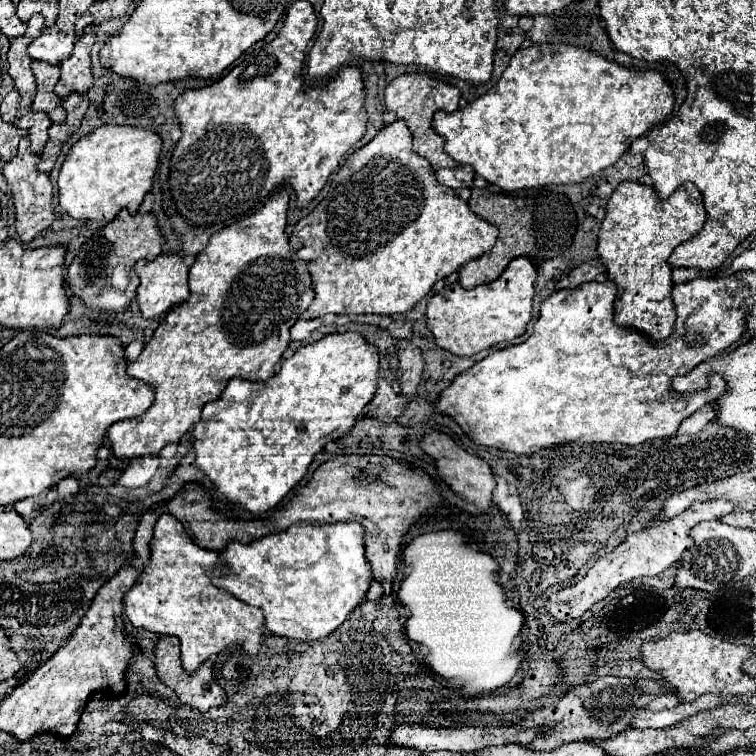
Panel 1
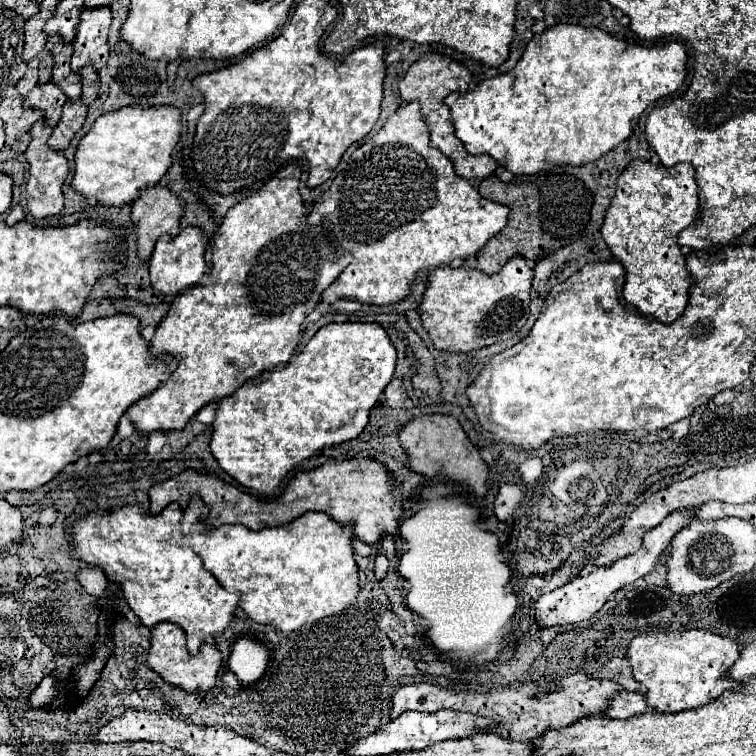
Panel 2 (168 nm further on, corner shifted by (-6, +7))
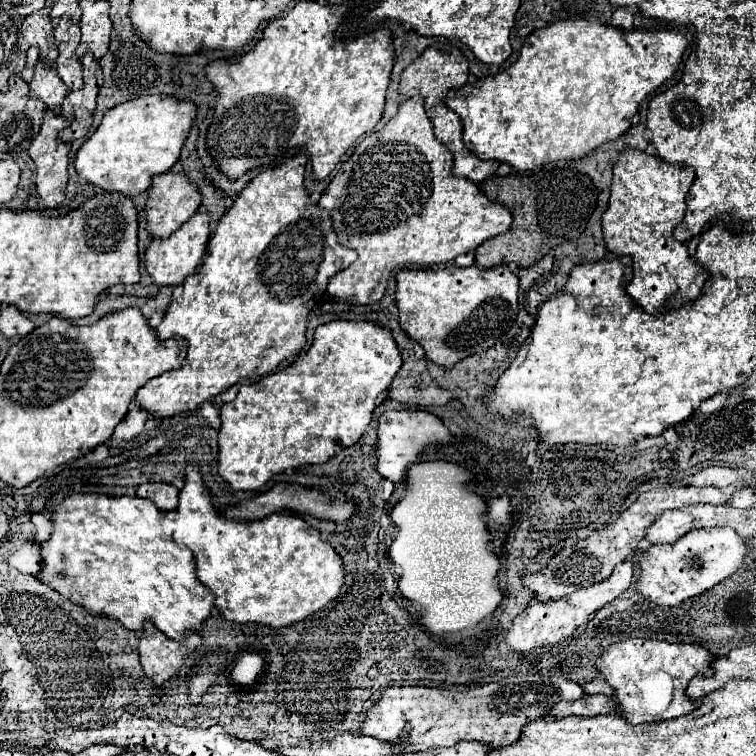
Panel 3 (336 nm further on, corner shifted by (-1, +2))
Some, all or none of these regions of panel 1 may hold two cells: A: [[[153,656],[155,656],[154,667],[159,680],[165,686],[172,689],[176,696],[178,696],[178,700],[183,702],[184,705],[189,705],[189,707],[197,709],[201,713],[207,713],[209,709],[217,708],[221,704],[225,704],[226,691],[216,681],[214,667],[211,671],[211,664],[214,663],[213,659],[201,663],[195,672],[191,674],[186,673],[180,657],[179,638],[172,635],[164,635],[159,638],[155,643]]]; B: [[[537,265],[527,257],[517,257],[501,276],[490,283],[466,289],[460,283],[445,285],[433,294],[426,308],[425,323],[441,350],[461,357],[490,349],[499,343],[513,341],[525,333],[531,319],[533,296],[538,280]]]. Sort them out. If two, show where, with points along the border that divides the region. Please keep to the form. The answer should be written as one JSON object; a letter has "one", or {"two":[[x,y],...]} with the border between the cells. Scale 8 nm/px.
{"A":"one","B":"one"}

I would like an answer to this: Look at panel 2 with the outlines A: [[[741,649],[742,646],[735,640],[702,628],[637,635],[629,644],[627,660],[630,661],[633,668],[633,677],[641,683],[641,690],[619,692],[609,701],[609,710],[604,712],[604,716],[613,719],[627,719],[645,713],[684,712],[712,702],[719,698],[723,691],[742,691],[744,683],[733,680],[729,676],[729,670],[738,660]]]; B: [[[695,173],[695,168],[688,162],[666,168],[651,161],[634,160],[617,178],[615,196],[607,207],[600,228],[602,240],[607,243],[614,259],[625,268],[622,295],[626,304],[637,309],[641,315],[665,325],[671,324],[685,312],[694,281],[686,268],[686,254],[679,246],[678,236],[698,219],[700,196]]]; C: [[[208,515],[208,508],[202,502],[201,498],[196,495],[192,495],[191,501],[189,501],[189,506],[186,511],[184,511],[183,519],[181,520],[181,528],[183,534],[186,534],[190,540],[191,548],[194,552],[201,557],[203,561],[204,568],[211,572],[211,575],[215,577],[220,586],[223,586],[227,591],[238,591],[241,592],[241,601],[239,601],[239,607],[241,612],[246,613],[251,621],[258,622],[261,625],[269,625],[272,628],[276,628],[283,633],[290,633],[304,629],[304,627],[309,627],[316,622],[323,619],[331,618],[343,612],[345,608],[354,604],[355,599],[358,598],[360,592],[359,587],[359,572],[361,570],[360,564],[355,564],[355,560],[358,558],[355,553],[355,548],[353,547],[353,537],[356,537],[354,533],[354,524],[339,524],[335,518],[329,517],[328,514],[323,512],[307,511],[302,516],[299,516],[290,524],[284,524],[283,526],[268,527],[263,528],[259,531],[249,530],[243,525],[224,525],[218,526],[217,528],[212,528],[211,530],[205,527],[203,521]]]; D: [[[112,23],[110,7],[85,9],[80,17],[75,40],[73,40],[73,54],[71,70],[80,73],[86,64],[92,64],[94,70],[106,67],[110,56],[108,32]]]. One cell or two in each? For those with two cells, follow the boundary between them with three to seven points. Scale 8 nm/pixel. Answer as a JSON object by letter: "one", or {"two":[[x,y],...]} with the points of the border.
{"A":{"two":[[641,690],[646,698],[646,702],[656,712]]},"B":"one","C":"one","D":"one"}

